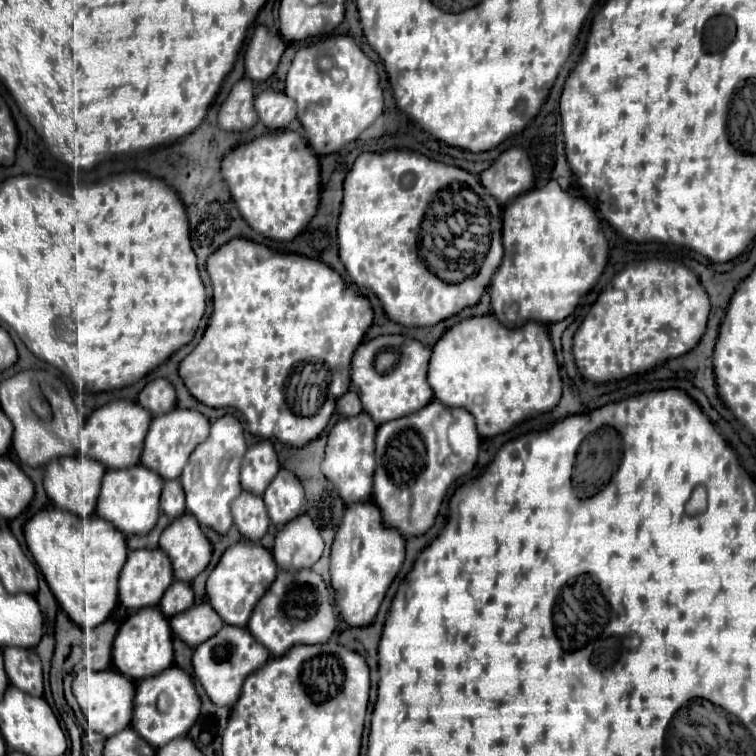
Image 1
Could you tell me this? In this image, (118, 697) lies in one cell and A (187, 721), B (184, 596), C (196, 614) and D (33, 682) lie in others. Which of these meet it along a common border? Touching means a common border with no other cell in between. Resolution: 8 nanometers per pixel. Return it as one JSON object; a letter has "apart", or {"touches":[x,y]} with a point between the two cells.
{"A":{"touches":[133,702]},"B":"apart","C":"apart","D":"apart"}

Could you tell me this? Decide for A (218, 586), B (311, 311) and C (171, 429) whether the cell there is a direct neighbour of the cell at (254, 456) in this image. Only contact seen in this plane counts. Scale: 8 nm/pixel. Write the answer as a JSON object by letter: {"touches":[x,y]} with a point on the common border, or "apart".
{"A":"apart","B":{"touches":[265,438]},"C":"apart"}

